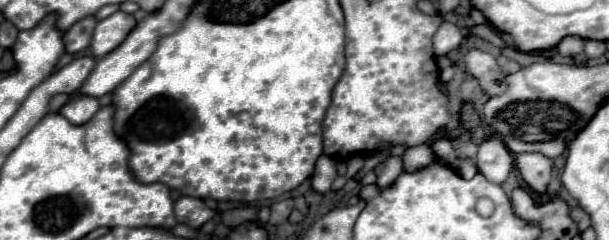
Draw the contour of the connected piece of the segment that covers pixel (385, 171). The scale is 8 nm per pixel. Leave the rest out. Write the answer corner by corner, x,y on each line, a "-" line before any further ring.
389,158
387,164
381,166
379,176
377,176
377,186
379,188
389,188
397,176
401,174
401,158

